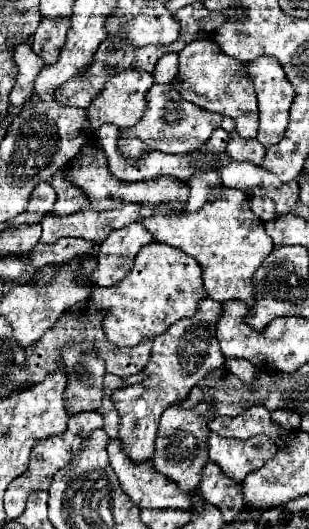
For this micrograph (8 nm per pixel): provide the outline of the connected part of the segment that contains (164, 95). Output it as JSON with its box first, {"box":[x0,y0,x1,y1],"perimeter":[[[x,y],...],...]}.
{"box":[118,84,222,164],"perimeter":[[[154,84],[146,94],[146,112],[130,128],[120,130],[118,134],[118,152],[130,162],[136,164],[148,152],[160,150],[166,154],[186,154],[202,148],[212,132],[220,126],[222,116],[214,112],[202,112],[202,108],[194,108],[194,104],[182,100],[178,92],[174,92],[172,84]]]}

